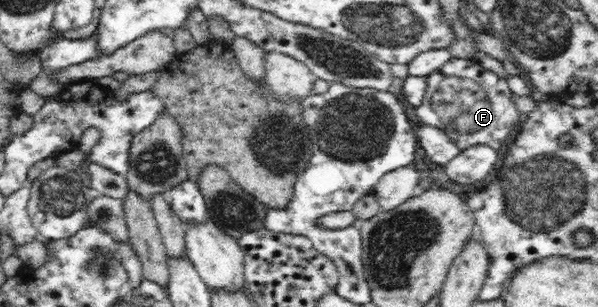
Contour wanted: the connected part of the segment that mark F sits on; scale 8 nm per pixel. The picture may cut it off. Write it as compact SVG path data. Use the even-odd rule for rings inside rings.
M454 57L425 78L424 100L415 108L415 114L424 125L442 130L460 152L479 145L488 146L501 155L508 151L526 116L516 110L507 79L485 70L473 60Z

